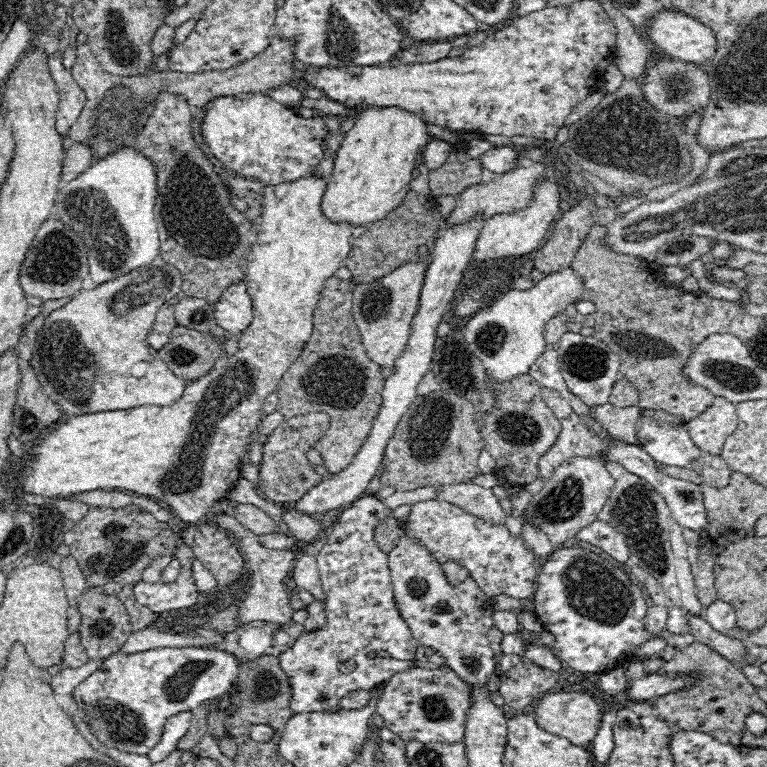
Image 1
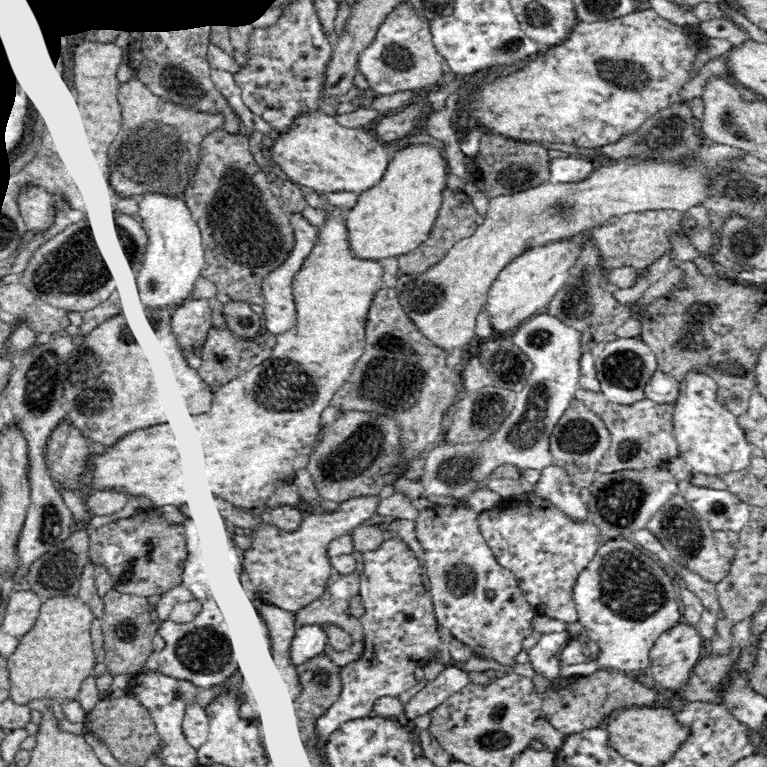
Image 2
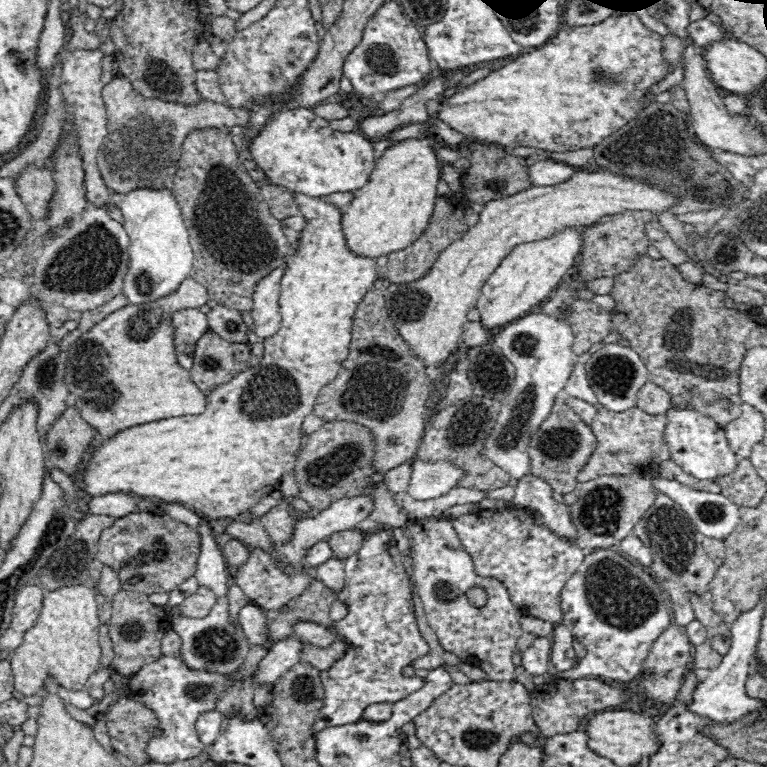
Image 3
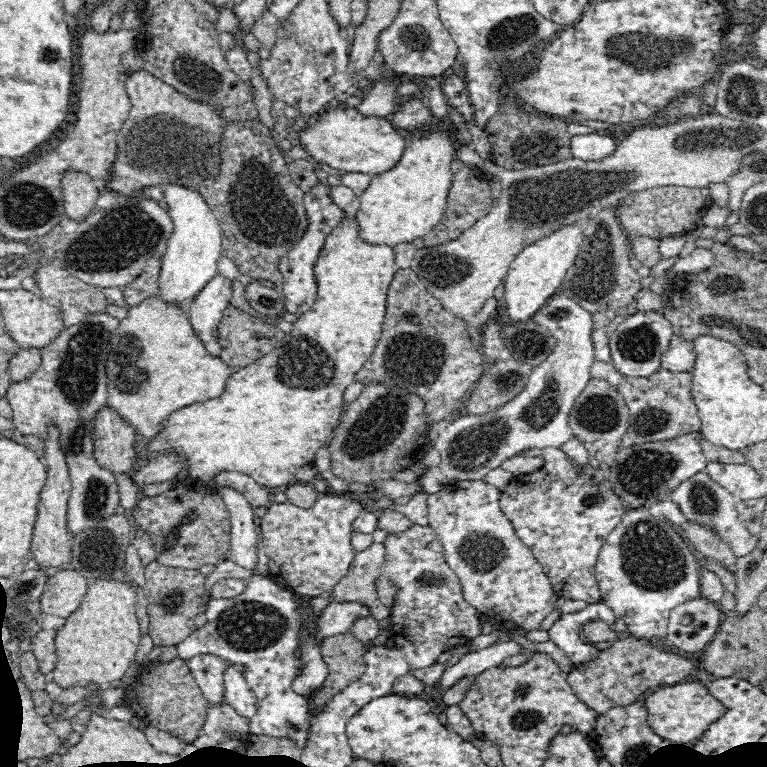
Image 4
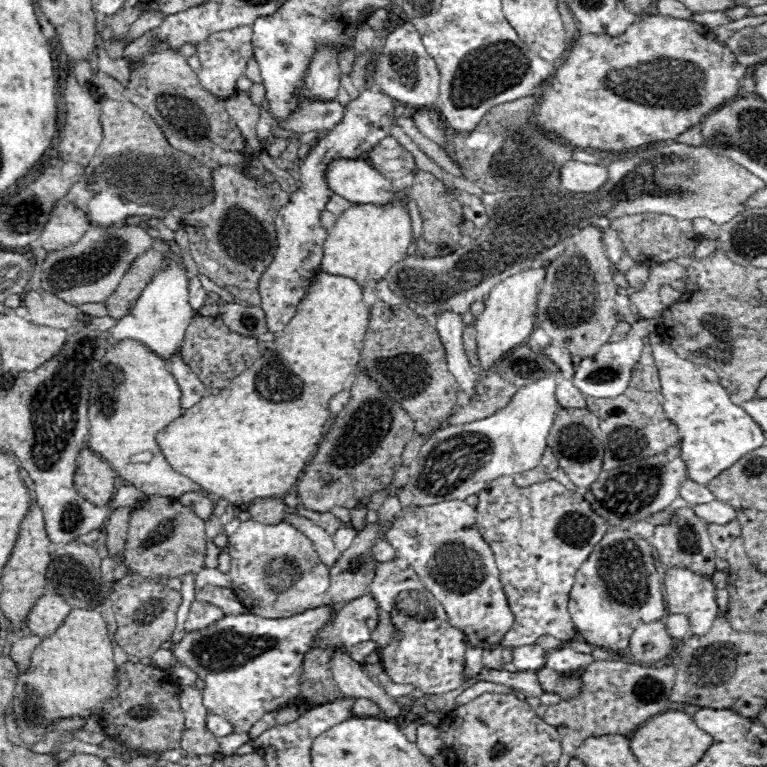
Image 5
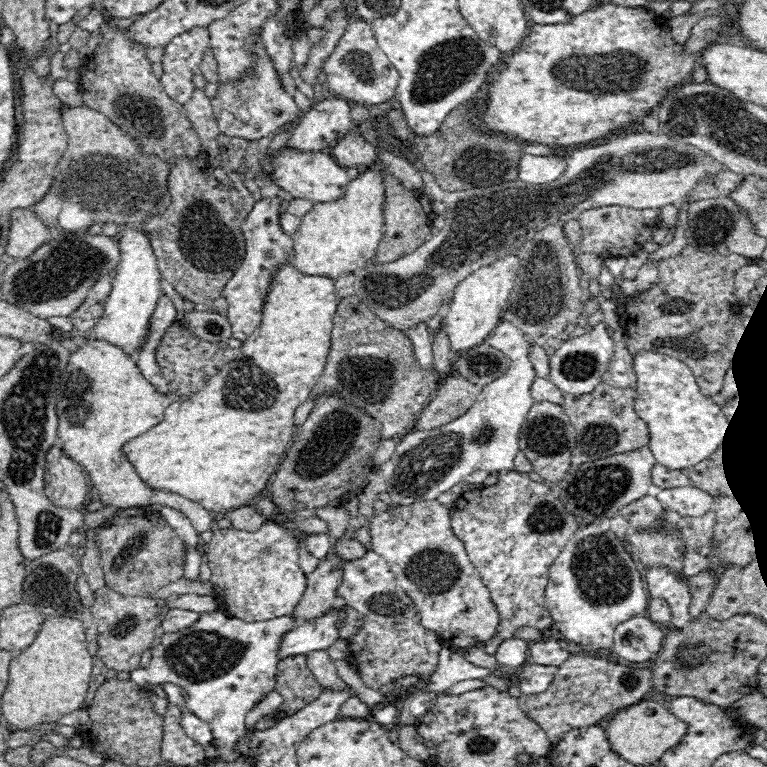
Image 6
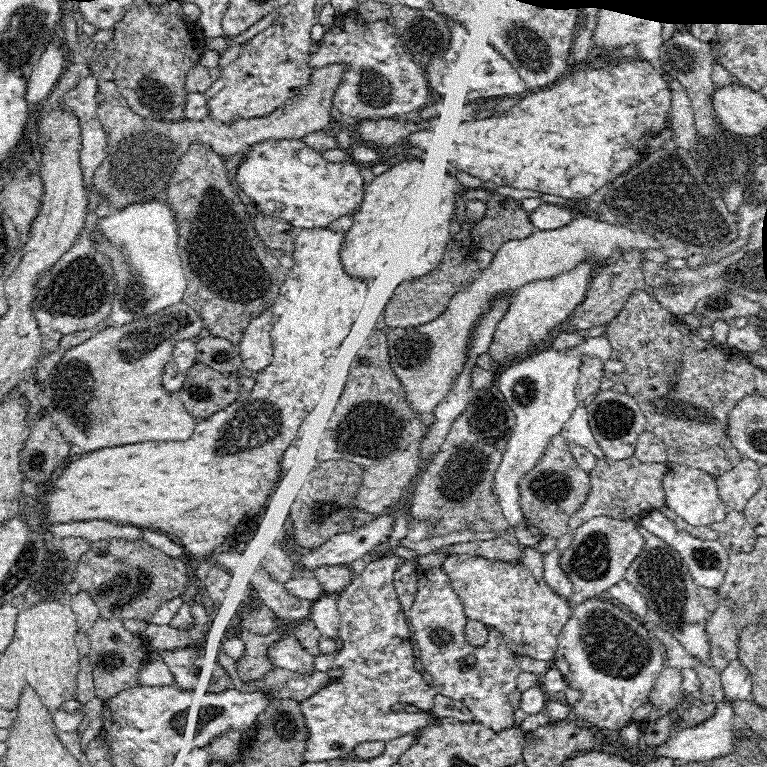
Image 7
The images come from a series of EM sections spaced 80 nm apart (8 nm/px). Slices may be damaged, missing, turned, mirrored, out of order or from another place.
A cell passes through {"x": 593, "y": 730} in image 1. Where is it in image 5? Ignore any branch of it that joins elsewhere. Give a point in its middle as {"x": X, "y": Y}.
{"x": 670, "y": 744}

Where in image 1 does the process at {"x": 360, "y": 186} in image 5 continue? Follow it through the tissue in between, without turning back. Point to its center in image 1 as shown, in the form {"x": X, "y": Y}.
{"x": 255, "y": 137}

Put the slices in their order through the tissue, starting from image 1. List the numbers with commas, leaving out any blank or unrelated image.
1, 7, 3, 2, 4, 6, 5

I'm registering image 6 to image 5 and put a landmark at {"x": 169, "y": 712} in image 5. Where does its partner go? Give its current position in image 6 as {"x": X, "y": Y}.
{"x": 153, "y": 720}

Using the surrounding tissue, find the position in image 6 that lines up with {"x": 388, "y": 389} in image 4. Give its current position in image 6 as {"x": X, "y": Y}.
{"x": 332, "y": 414}

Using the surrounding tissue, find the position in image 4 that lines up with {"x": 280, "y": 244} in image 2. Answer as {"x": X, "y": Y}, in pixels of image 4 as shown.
{"x": 297, "y": 225}

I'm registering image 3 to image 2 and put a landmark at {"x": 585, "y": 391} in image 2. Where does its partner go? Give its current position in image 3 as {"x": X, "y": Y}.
{"x": 573, "y": 395}

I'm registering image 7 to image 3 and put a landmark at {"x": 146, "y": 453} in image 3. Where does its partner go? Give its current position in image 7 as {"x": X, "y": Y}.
{"x": 126, "y": 476}

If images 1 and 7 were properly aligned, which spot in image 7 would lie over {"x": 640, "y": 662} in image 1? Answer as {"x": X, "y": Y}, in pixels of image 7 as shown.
{"x": 656, "y": 723}

